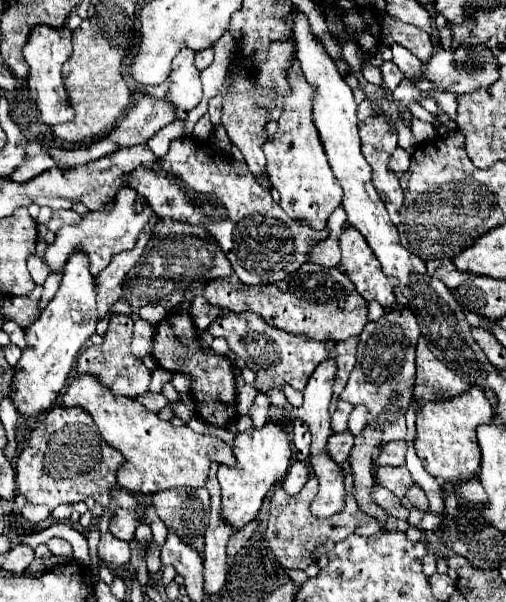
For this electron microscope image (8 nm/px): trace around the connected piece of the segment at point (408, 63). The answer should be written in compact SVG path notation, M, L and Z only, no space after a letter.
M392 44L392 54L394 54L392 62L404 72L406 78L410 78L410 80L414 80L414 82L416 82L418 78L422 78L424 64L422 64L410 50L406 50L406 48L400 46L400 44Z

